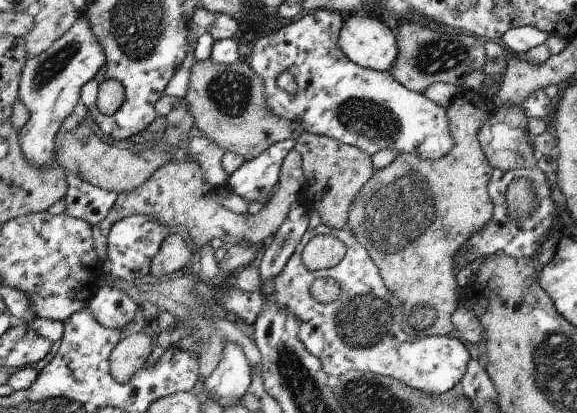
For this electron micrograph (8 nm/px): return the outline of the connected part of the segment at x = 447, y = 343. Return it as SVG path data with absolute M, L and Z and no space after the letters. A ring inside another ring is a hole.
M320 224L316 229L308 229L304 236L301 237L301 243L297 245L296 251L291 259L284 267L281 275L274 276L271 279L273 291L270 295L265 294L265 283L261 281L256 291L248 292L240 289L238 285L231 280L228 284L224 281L214 280L209 284L211 289L215 289L214 298L217 301L216 307L227 317L252 325L260 312L267 306L267 302L274 301L277 305L285 308L290 314L293 314L300 322L300 333L298 339L304 343L305 348L317 358L321 358L325 372L329 375L338 375L342 377L344 373L350 370L358 370L363 372L372 372L378 375L388 375L394 377L398 381L409 385L410 387L440 395L449 392L461 379L465 376L468 369L470 355L468 349L460 343L460 338L450 336L426 336L425 338L406 336L403 332L403 319L401 318L401 303L387 289L381 272L373 258L369 256L368 250L361 244L348 229L332 229L330 226ZM332 234L346 245L346 253L344 259L331 268L323 270L308 270L301 260L301 252L304 246L317 235ZM318 278L334 278L341 285L341 295L338 301L332 304L318 303L309 292L310 286L315 279Z

